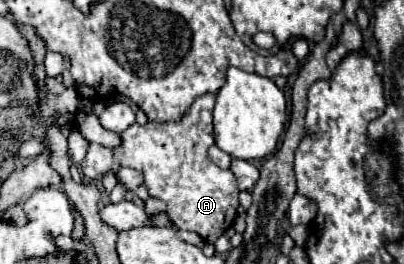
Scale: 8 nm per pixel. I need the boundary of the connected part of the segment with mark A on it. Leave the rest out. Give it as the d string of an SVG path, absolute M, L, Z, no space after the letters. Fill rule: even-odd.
M206 93L194 101L180 123L134 123L122 133L120 149L106 149L92 143L80 173L86 179L100 181L104 173L116 167L130 167L144 175L148 195L160 197L168 205L168 215L178 229L198 233L206 243L214 243L236 219L238 185L230 169L220 169L208 157L208 147L214 143L212 107L214 95Z

